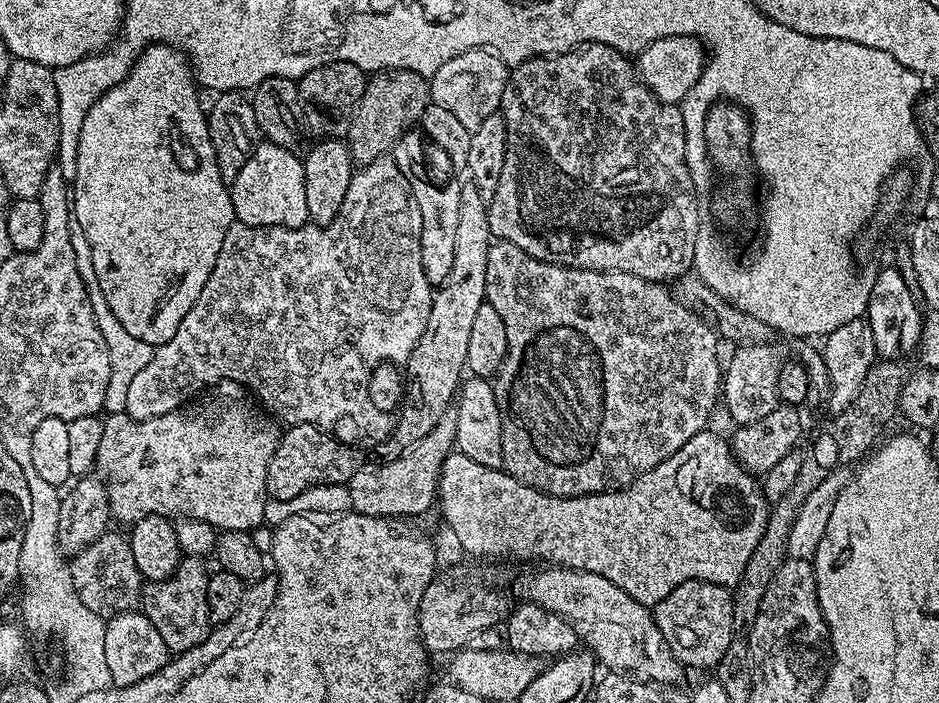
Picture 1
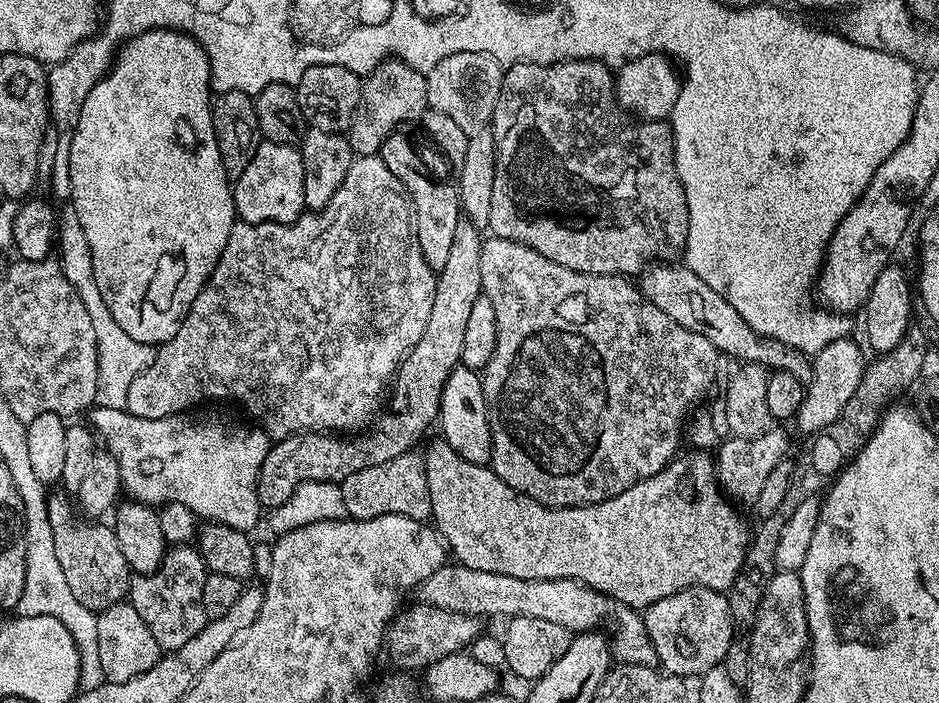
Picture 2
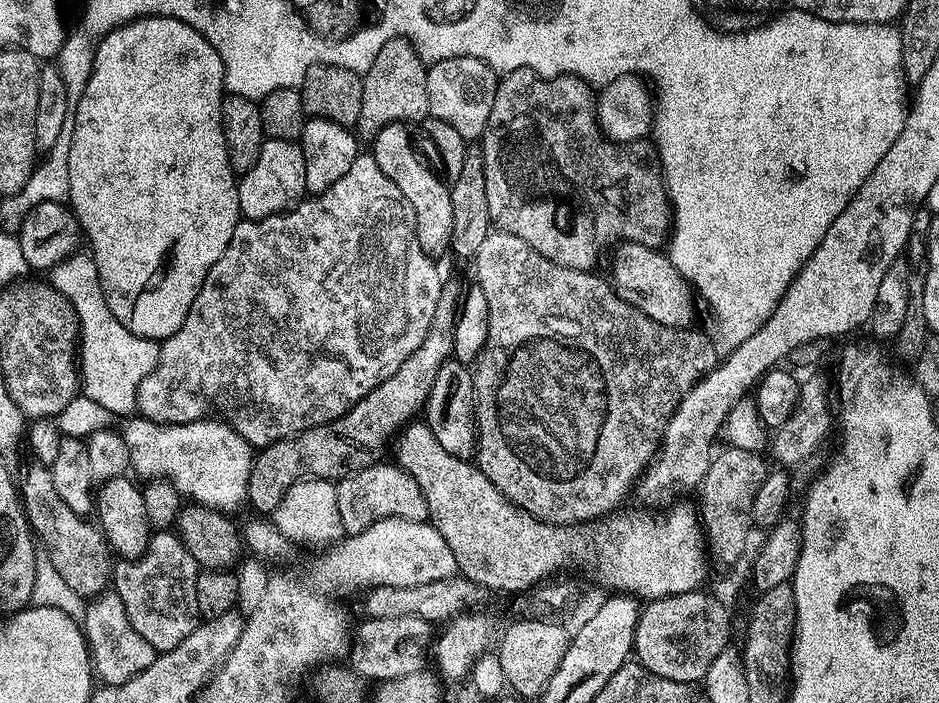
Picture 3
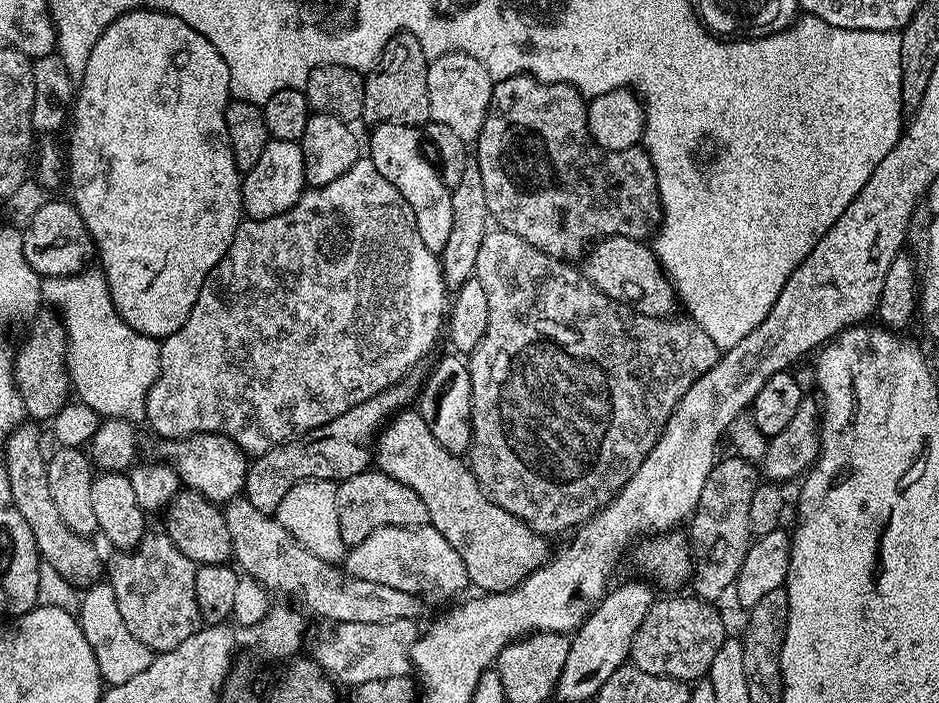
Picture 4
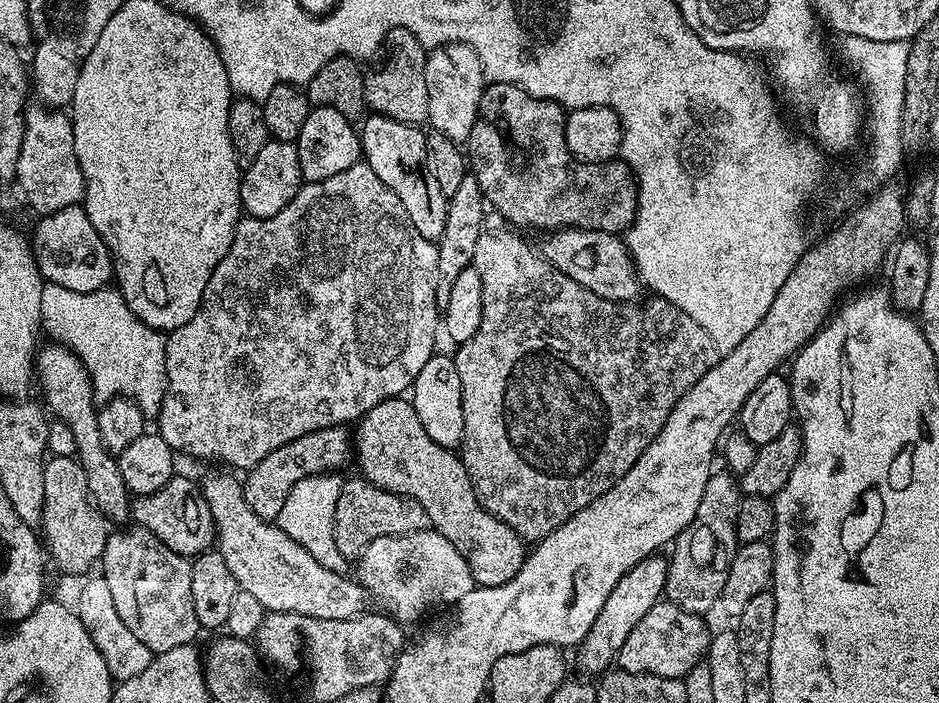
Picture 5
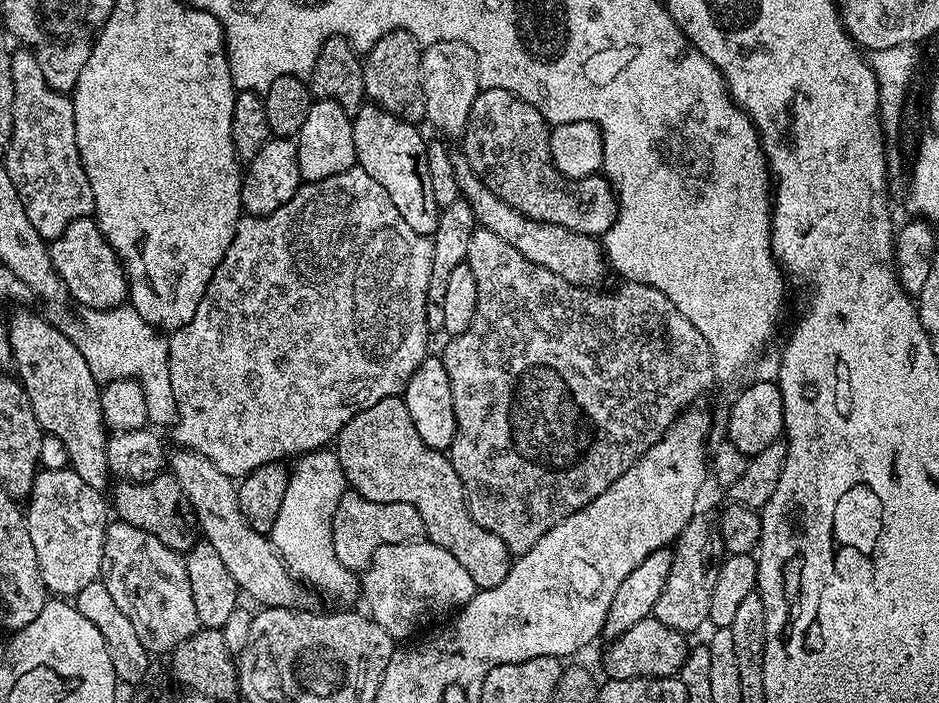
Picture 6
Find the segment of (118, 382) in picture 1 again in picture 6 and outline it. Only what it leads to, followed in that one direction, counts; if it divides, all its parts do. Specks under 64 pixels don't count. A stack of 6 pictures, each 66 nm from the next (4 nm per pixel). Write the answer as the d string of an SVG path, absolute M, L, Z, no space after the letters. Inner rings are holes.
M131 306L119 308L85 308L79 313L80 321L72 320L66 324L68 337L82 350L90 374L94 374L96 383L103 386L114 378L112 360L120 367L119 375L140 381L146 394L148 418L153 425L176 423L176 403L174 389L170 386L170 362L168 361L168 336L155 328L138 310Z

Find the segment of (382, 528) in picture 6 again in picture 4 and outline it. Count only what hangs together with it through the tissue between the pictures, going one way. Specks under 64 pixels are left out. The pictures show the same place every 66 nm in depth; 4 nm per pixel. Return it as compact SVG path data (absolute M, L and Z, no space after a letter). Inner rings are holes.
M369 470L362 474L354 474L354 478L346 478L336 484L336 497L338 498L338 530L342 530L345 545L351 546L362 542L376 528L398 526L399 528L422 528L428 524L428 511L426 502L414 494L410 486L390 478L379 470Z

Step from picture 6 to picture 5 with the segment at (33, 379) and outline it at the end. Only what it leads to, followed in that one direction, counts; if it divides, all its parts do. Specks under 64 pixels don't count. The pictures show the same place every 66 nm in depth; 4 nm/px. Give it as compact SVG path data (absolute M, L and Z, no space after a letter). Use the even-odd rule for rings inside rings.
M48 342L43 348L44 345L34 356L34 372L38 380L40 376L40 388L44 391L43 403L55 419L63 420L71 428L74 456L80 461L86 474L88 494L96 509L113 525L123 525L125 523L123 520L129 519L132 500L126 482L122 482L122 470L118 470L116 456L108 452L102 442L102 430L98 430L96 417L98 408L94 403L92 383L84 363L77 358L71 348L59 342Z

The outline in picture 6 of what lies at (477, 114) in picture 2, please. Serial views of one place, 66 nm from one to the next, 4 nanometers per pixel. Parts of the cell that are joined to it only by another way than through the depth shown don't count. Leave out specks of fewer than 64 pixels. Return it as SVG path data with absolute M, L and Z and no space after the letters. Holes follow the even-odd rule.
M453 40L427 45L420 53L420 81L426 102L424 115L427 123L432 123L441 132L437 132L441 137L463 137L466 122L470 118L470 106L474 106L474 98L482 91L474 50Z

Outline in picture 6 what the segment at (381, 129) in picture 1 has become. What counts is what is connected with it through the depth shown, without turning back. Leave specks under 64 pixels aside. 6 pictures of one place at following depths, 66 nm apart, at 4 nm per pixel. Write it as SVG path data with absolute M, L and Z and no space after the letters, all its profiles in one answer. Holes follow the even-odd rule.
M401 28L378 38L376 45L363 57L364 95L382 110L394 114L408 124L419 125L425 119L426 102L420 81L421 45Z

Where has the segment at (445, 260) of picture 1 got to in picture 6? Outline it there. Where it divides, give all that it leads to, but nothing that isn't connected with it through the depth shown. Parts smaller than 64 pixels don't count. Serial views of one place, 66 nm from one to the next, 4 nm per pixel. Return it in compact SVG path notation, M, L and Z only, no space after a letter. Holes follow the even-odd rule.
M371 102L363 104L352 116L352 129L358 167L390 194L390 202L398 206L398 214L402 214L413 230L431 238L436 233L441 208L434 202L430 187L430 170L426 166L428 149L425 137L420 137L421 129Z

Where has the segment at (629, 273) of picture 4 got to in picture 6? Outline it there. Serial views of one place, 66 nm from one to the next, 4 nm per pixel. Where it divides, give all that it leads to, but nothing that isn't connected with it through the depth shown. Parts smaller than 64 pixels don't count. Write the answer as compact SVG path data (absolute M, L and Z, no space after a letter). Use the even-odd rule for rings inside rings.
M450 151L450 166L454 166L454 178L460 187L461 199L464 199L474 212L477 225L490 230L496 237L502 238L527 261L550 270L563 281L580 288L596 288L608 275L607 261L604 259L603 245L592 236L570 230L569 227L558 226L557 223L546 223L541 220L530 219L522 215L511 204L502 202L485 184L480 181L478 174L464 157L463 151Z

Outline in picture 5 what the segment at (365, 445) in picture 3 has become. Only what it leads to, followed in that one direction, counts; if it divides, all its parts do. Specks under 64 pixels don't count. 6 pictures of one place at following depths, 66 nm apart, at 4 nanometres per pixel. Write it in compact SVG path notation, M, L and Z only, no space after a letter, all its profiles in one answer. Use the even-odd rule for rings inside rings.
M335 424L322 430L314 430L310 434L302 434L302 438L294 438L294 442L286 442L286 446L278 446L278 450L270 450L262 462L247 469L243 477L246 506L258 514L258 518L269 522L279 521L284 512L286 498L290 490L303 476L322 476L336 474L343 464L352 464L354 460L354 436L345 425Z

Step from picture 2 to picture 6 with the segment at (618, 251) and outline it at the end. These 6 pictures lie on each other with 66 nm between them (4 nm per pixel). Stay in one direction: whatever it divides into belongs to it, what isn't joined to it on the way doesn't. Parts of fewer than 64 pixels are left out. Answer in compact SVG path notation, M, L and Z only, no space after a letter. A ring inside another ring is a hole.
M485 88L474 98L474 106L470 106L470 118L466 122L466 130L462 137L462 151L480 181L502 202L511 204L522 215L546 223L557 223L558 226L569 227L570 230L595 238L603 237L604 232L610 230L610 226L616 221L618 205L612 185L600 174L581 180L567 180L562 176L552 166L549 131L548 121L534 106L510 94L510 90Z

